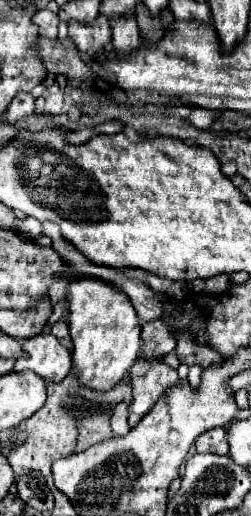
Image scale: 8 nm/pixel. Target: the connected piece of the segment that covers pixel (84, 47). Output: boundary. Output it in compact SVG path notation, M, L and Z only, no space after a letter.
M99 16L97 24L91 24L89 28L85 28L85 24L69 24L69 38L83 56L95 60L97 54L105 52L103 44L111 44L109 20Z

